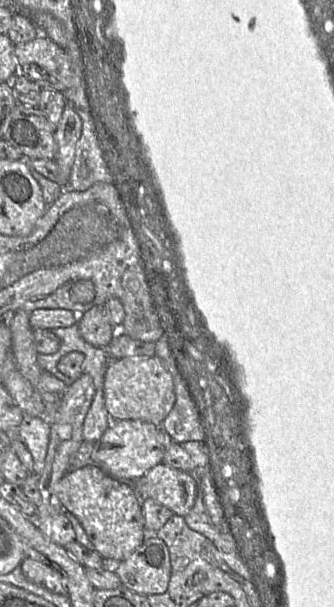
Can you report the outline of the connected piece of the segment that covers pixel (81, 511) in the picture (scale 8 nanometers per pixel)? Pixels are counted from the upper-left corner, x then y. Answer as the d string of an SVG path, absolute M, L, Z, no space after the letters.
M88 465L68 472L56 485L55 494L65 512L72 514L83 527L91 548L107 561L115 564L126 558L145 540L145 522L142 512L142 499L133 487L121 483L108 475L97 465Z

